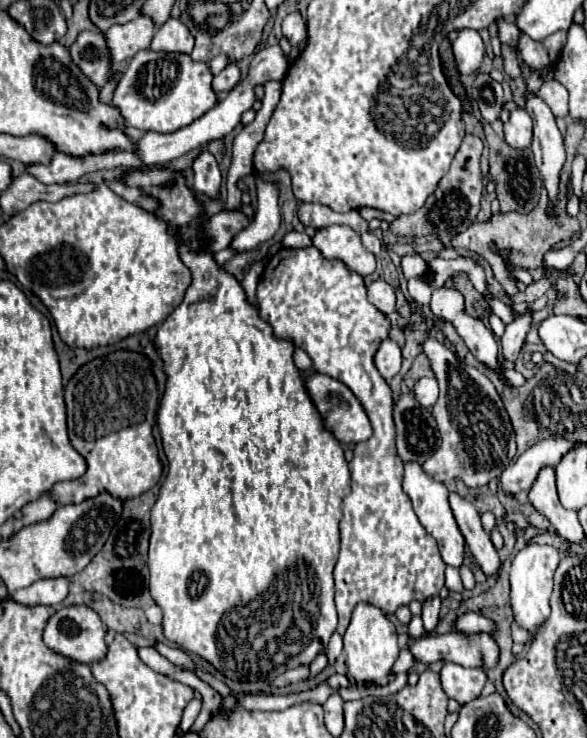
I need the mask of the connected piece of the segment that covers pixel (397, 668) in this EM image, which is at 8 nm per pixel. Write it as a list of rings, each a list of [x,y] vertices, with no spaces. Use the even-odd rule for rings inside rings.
[[[403,645],[403,649],[401,649],[401,655],[399,655],[399,659],[397,659],[397,663],[393,665],[393,675],[399,675],[399,673],[407,673],[409,669],[411,669],[411,665],[413,665],[415,661],[413,661],[413,657],[411,657],[411,653],[409,653],[409,647],[407,645]]]

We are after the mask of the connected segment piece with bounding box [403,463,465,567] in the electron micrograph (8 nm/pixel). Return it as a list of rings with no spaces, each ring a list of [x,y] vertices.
[[[407,463],[405,465],[405,479],[403,479],[403,491],[411,497],[413,501],[413,509],[421,521],[421,525],[427,529],[427,533],[431,533],[435,537],[435,541],[439,543],[439,551],[441,557],[447,565],[459,567],[463,563],[463,551],[465,551],[465,539],[457,527],[457,521],[451,513],[449,501],[447,501],[447,487],[431,477],[427,477],[427,473],[423,471],[423,467],[419,463]]]

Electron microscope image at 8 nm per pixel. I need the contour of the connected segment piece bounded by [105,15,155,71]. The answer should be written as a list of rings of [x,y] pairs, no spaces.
[[[137,17],[125,25],[113,25],[107,33],[107,45],[111,49],[111,59],[115,71],[125,71],[125,63],[141,49],[149,49],[151,37],[155,35],[155,23],[149,17]]]

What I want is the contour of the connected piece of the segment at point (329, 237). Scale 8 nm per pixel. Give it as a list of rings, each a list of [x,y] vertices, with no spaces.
[[[327,225],[327,229],[317,229],[313,235],[313,245],[327,259],[341,259],[359,275],[369,275],[375,271],[375,255],[363,247],[359,233],[351,227]]]

